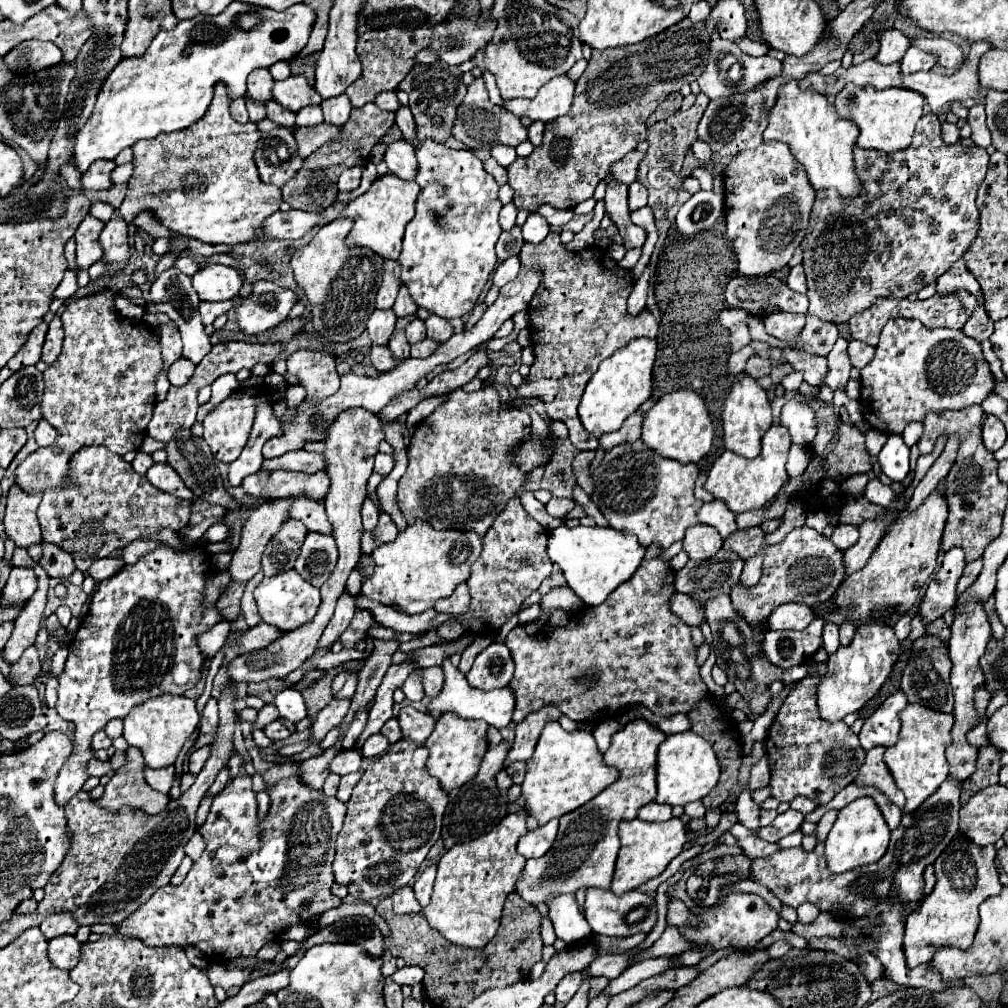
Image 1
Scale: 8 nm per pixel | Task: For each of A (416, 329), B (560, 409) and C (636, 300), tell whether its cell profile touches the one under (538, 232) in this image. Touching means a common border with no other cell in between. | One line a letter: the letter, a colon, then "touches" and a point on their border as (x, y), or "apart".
A: apart
B: touches (539, 242)
C: apart

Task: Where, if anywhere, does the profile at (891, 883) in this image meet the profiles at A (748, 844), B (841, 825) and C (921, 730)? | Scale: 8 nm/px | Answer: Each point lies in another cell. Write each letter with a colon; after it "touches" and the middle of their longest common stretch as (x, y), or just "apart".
A: touches (765, 857)
B: touches (859, 866)
C: touches (928, 797)

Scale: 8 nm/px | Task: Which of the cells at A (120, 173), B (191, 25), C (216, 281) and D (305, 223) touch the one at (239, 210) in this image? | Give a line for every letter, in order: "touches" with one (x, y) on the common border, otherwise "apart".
A: touches (132, 172)
B: touches (196, 121)
C: apart
D: touches (264, 221)

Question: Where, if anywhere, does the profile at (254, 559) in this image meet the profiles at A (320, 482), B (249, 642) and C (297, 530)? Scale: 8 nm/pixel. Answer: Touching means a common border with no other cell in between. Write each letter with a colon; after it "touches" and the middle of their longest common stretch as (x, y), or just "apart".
A: touches (281, 498)
B: apart
C: touches (268, 541)

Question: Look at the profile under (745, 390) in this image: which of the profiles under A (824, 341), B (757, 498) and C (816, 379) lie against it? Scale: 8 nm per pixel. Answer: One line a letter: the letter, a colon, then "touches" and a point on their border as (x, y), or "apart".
A: apart
B: touches (757, 454)
C: apart

